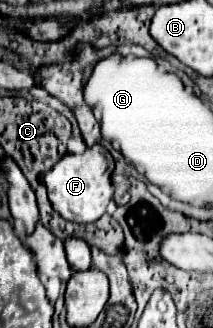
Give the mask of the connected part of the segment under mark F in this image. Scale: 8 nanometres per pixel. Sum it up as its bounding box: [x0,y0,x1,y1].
[44,145,114,223]

